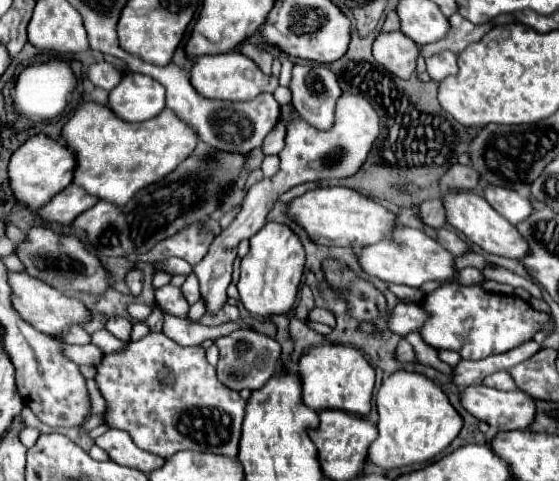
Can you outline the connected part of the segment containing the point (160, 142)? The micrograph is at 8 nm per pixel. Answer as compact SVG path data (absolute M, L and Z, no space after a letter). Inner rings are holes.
M83 103L63 127L63 139L77 161L73 181L83 185L87 193L111 201L117 207L125 207L139 189L163 179L181 165L199 141L193 127L167 107L149 121L125 123L101 103Z

